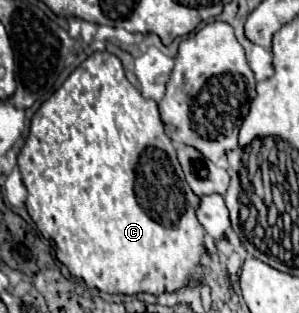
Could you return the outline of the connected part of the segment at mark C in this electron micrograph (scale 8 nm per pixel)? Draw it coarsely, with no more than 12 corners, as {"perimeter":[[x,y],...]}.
{"perimeter":[[94,52],[32,118],[26,210],[74,278],[188,284],[198,196]]}

